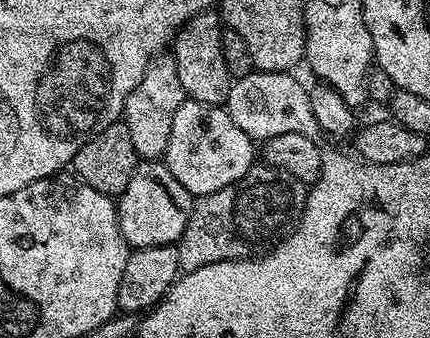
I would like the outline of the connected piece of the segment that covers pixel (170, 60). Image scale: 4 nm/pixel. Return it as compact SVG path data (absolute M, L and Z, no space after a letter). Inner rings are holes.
M160 53L152 57L141 77L141 81L137 85L137 89L133 89L133 93L129 93L122 113L122 118L129 129L129 137L133 137L133 149L139 154L140 160L155 161L166 156L167 146L169 145L169 132L173 130L173 117L184 101L183 86L181 85L181 77L177 77L174 54Z

